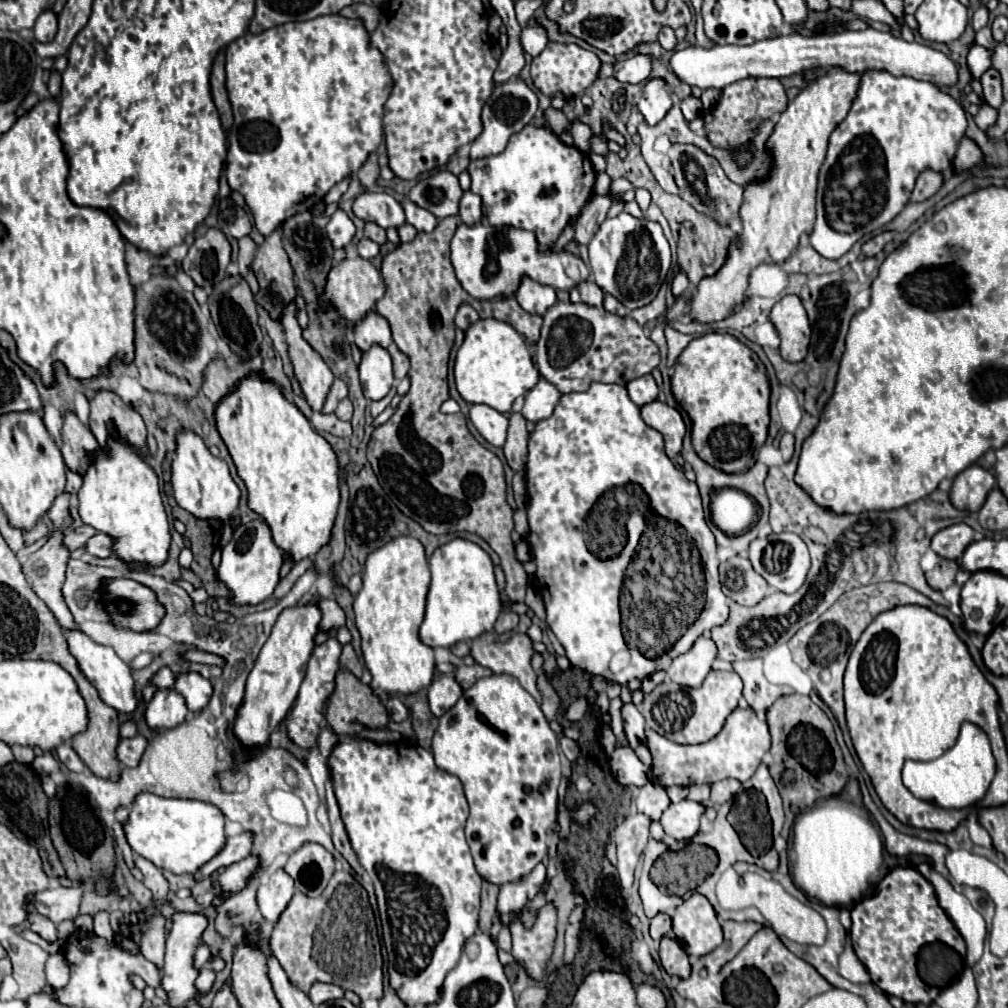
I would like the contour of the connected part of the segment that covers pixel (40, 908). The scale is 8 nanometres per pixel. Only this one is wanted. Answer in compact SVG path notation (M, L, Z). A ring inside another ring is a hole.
M74 883L72 887L52 887L46 891L36 893L36 911L46 915L50 921L54 921L56 925L60 921L76 921L76 917L80 915L80 901L82 901L82 893L86 889L86 883Z

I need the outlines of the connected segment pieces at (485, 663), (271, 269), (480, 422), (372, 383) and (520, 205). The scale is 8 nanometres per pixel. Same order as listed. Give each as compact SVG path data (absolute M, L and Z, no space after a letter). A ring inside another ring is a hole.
M486 631L478 639L470 641L470 655L482 667L494 673L508 673L520 681L520 685L540 701L540 691L536 689L536 673L530 665L534 655L532 641L524 633L514 633L508 641L496 641L496 631Z
M282 229L268 235L258 247L252 267L260 285L260 293L254 295L256 305L268 311L272 319L282 321L282 311L296 301L294 271L282 249Z
M470 405L470 419L474 427L482 433L484 439L488 439L492 445L502 447L506 441L506 429L508 429L508 419L498 413L496 409L488 405Z
M372 345L368 351L364 351L358 369L360 369L362 387L364 387L364 397L376 401L390 391L394 381L392 359L384 347Z
M526 125L522 131L514 133L502 153L470 161L468 171L472 177L470 189L482 197L482 211L484 211L484 217L488 219L488 223L494 227L510 225L510 227L532 231L536 235L540 251L546 251L546 247L556 243L556 239L560 237L564 227L570 225L572 219L580 217L584 205L592 197L592 187L596 181L596 171L594 171L588 155L584 155L574 145L562 143L552 133L552 129L534 127L534 125Z

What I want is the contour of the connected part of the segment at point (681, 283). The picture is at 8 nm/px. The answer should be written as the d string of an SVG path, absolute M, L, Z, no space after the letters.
M680 271L680 273L674 277L674 283L672 283L672 293L674 293L674 297L680 297L680 295L686 291L688 285L690 285L690 281L688 281L686 273Z

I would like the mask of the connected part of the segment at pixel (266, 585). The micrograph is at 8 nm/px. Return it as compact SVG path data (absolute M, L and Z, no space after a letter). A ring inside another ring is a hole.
M262 517L242 523L234 529L232 539L222 549L222 563L218 567L218 579L228 585L232 591L232 603L236 605L256 605L264 599L272 597L274 587L280 581L282 567L282 551L276 547L270 527Z

